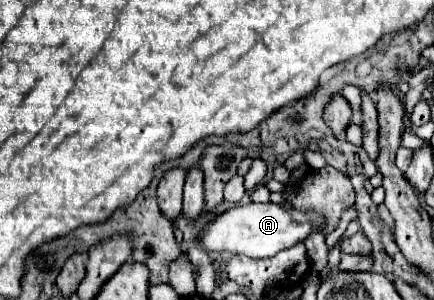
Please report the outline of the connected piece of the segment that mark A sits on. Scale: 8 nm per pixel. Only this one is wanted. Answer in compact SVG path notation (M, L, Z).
M248 203L236 205L226 213L218 215L200 235L200 245L210 251L230 251L242 253L246 257L264 259L274 257L282 249L288 249L296 243L304 243L312 231L322 233L326 227L326 219L320 213L308 213L298 209L284 209L284 205L274 203Z

